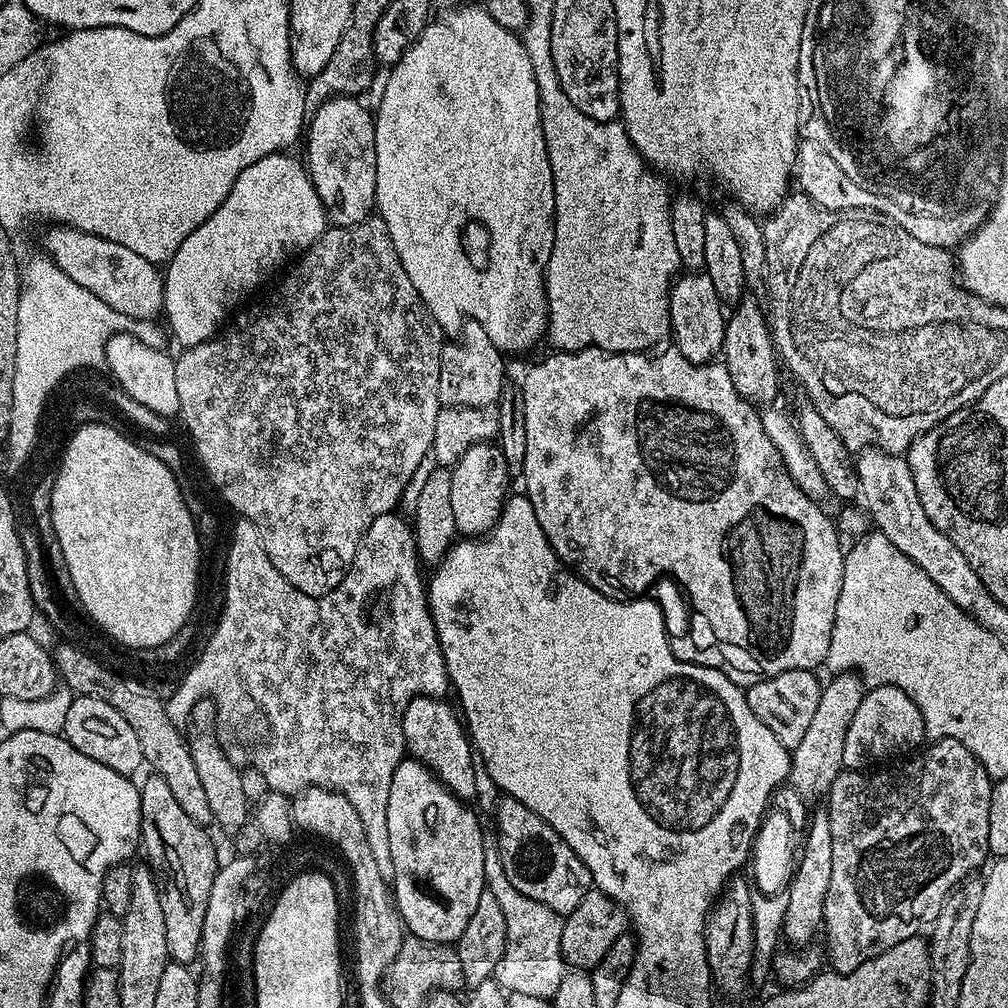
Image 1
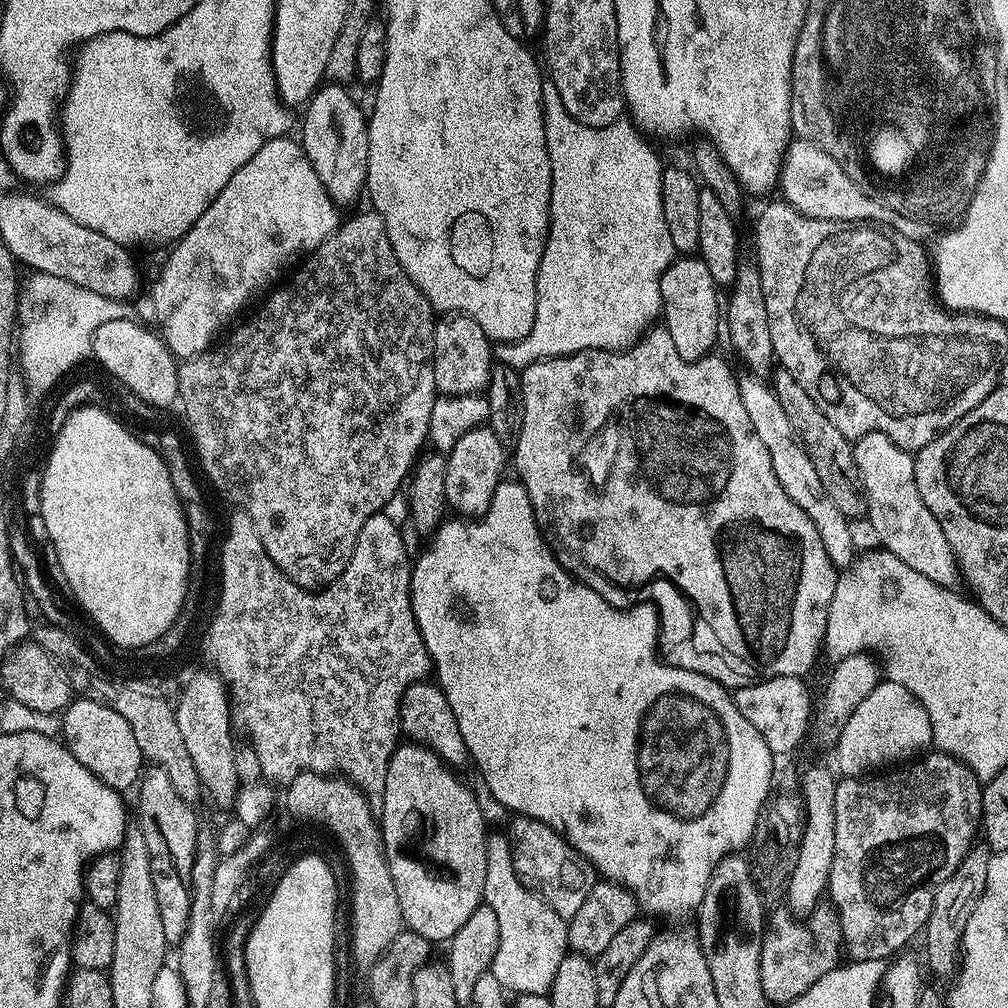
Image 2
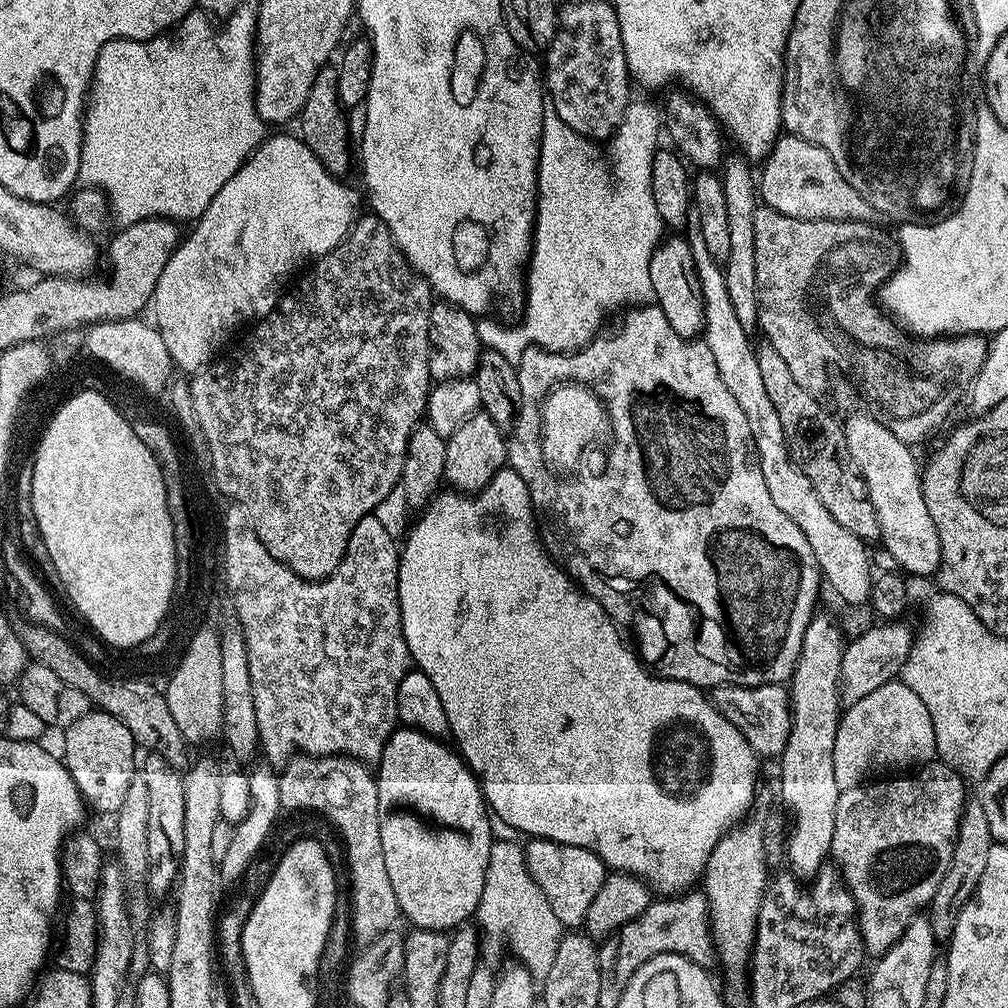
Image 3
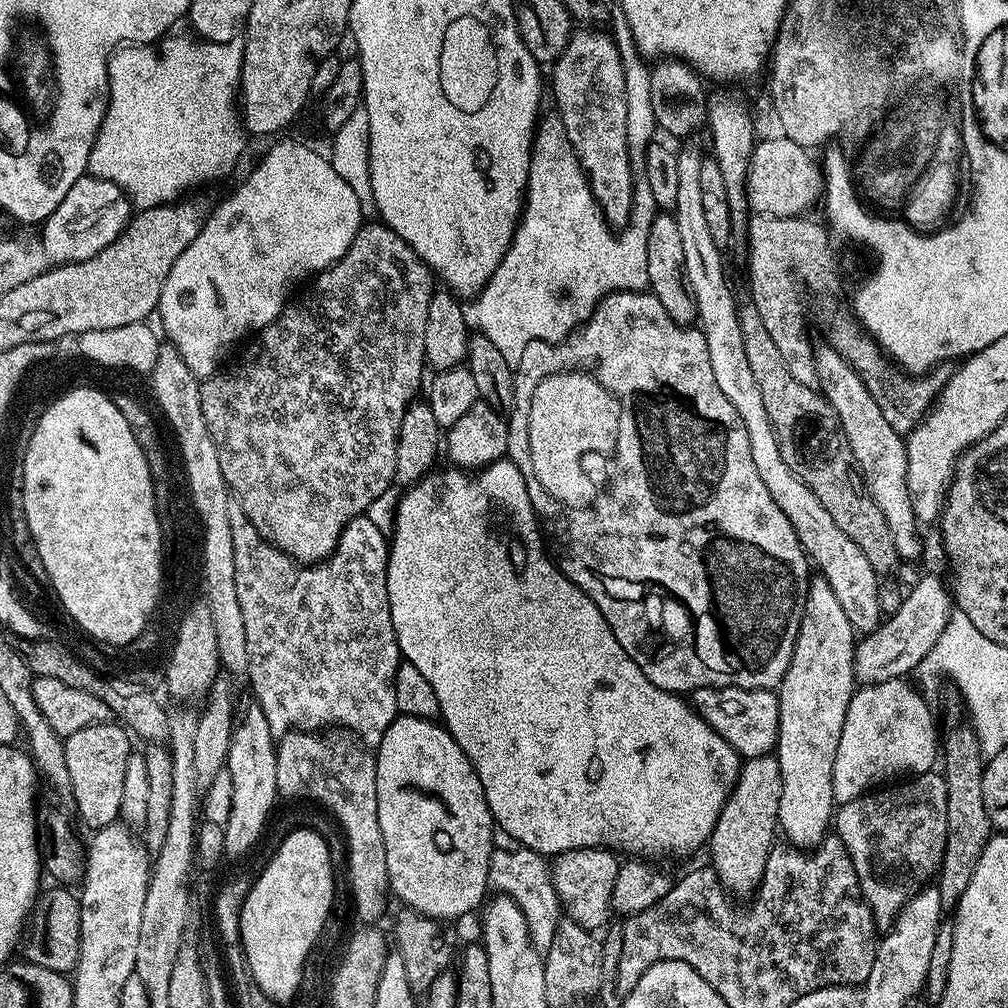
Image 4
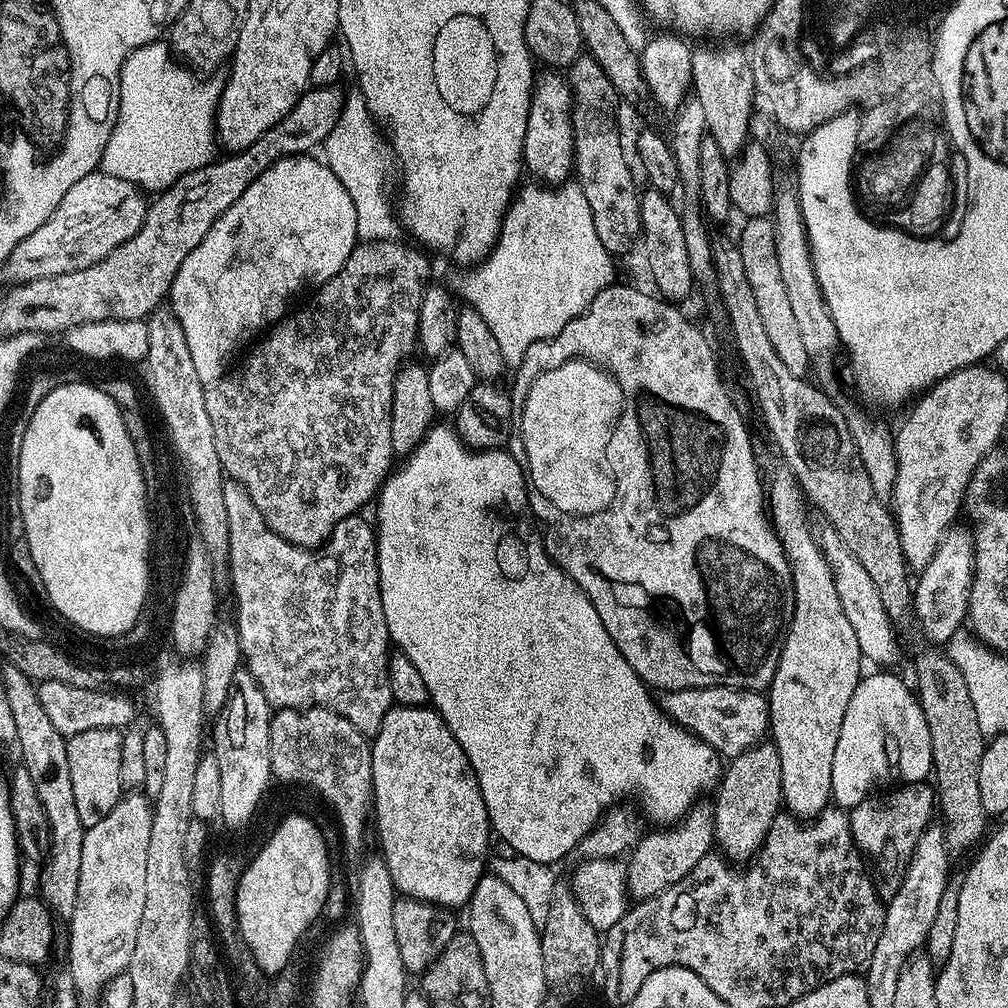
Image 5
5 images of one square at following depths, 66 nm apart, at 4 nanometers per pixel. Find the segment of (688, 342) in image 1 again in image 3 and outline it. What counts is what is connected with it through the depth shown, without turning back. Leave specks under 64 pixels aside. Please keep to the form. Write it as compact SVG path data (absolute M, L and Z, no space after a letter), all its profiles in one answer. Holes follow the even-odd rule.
M672 234L660 241L660 244L654 250L650 260L650 286L654 297L655 307L666 314L666 322L670 322L674 334L678 334L683 340L690 340L699 337L704 330L704 299L700 293L700 279L696 276L696 267L692 251L688 245L687 239L680 234Z

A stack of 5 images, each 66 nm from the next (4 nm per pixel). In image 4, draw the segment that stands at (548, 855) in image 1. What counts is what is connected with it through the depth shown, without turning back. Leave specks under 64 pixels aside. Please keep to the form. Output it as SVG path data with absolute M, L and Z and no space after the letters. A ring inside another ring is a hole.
M575 848L551 861L551 878L563 915L578 926L597 930L613 915L612 895L621 861L607 848Z

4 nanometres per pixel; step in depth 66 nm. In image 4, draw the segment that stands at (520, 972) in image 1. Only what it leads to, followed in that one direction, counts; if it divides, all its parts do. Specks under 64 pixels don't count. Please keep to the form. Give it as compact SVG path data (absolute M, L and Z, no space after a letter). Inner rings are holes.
M519 846L513 849L493 849L488 863L489 885L497 893L510 897L522 910L532 946L543 954L550 948L550 943L554 940L554 931L562 919L562 909L554 890L551 869L540 853Z

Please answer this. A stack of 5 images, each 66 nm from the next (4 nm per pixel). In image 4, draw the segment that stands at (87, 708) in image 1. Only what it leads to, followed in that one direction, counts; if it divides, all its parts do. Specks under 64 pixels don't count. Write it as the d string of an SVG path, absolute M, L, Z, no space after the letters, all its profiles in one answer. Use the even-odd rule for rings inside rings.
M119 723L91 724L78 734L63 737L66 750L66 770L70 770L70 797L76 803L76 812L89 830L108 827L120 820L122 806L122 782L126 778L126 762L134 751L134 744L128 741L129 733Z

